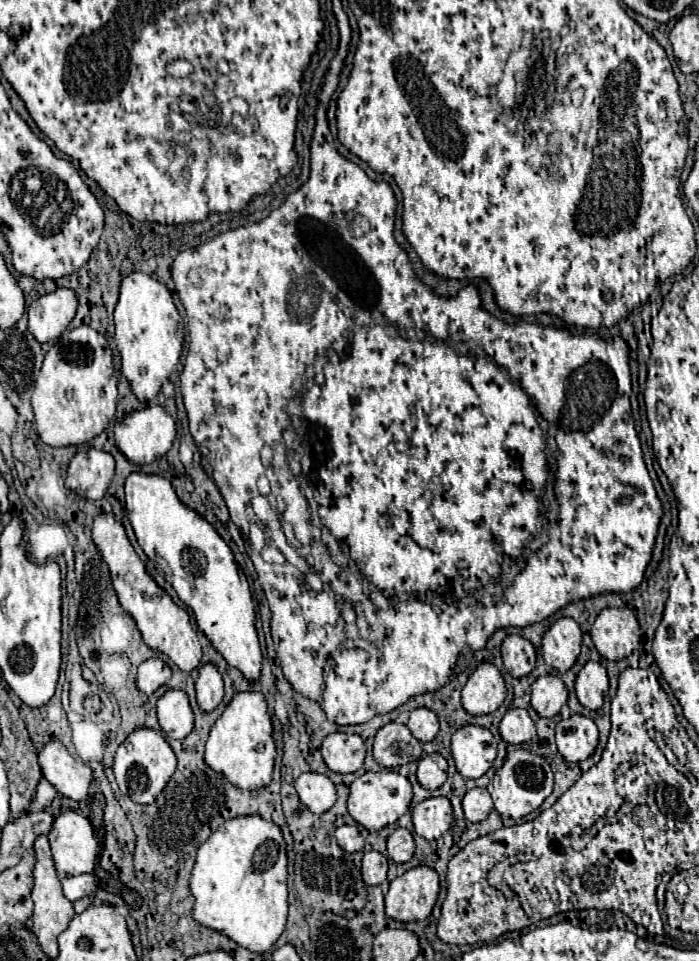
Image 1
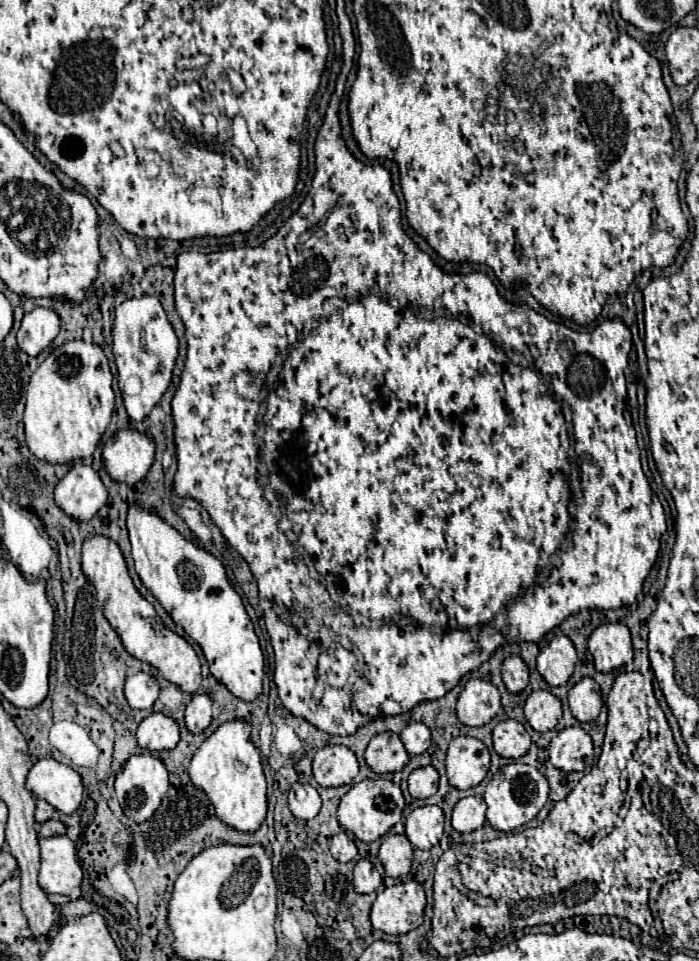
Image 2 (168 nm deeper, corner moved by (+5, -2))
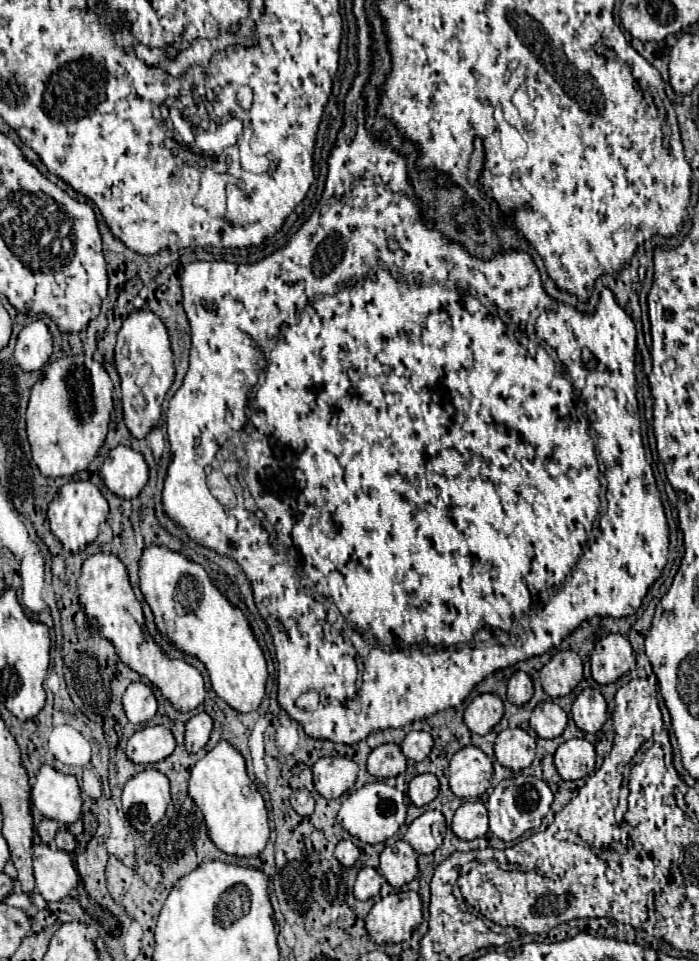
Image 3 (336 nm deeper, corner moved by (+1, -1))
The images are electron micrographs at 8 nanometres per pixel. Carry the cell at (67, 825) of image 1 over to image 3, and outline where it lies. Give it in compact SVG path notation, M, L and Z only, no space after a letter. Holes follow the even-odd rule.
M48 845L34 847L34 879L36 891L46 901L62 901L78 885L78 871L72 865L68 853L54 851Z

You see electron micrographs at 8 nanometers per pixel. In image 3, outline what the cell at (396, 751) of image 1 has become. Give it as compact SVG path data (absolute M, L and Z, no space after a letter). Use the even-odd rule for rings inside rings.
M394 743L380 745L368 757L368 773L378 779L396 777L406 771L406 757L402 755L400 747Z

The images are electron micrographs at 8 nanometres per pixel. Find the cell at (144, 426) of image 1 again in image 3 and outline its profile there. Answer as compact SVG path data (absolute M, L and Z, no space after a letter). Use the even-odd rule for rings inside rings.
M118 445L100 467L100 479L118 497L134 499L148 481L148 465L142 453Z

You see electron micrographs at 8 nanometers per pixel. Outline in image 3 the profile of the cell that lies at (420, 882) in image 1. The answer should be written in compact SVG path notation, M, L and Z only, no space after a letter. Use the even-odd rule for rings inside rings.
M406 891L406 893L390 893L386 897L382 897L366 915L364 919L366 923L366 931L370 935L370 939L378 945L386 945L386 943L402 943L408 941L412 931L422 923L422 901L420 895L416 891Z

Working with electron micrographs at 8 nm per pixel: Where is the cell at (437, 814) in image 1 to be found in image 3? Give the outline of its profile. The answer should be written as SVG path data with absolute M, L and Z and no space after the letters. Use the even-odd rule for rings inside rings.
M426 811L424 815L412 821L404 835L404 841L410 843L410 847L418 855L428 855L440 847L444 831L446 831L444 815L440 811Z

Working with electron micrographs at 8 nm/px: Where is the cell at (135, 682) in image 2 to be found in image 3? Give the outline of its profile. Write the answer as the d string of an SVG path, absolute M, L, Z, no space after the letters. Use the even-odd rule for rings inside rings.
M132 683L126 689L122 703L124 703L128 721L134 725L148 723L156 715L156 697L154 697L152 689L144 683Z

